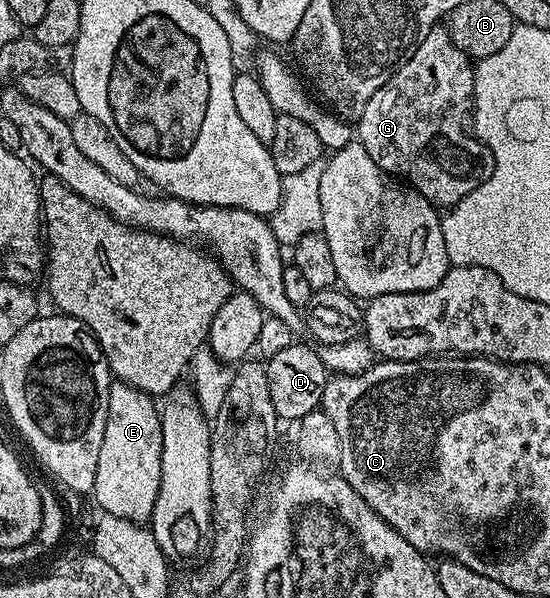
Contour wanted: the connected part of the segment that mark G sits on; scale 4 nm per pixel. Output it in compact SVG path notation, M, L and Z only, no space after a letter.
M438 26L433 28L427 34L427 38L423 38L423 42L419 42L419 46L411 54L408 62L401 65L383 86L379 86L379 90L375 90L375 94L371 94L371 98L367 102L363 114L355 124L356 139L367 150L367 154L371 154L371 158L375 158L378 166L380 166L383 171L389 173L390 176L400 178L402 181L407 182L408 187L414 188L419 194L423 194L423 198L427 198L433 205L441 210L452 208L453 205L457 204L464 196L471 194L471 190L478 188L493 170L492 154L490 154L488 148L486 148L480 140L471 135L470 129L467 127L467 121L470 119L471 109L473 107L473 69L474 65L471 63L471 57L453 43L453 38L449 35L448 27Z

